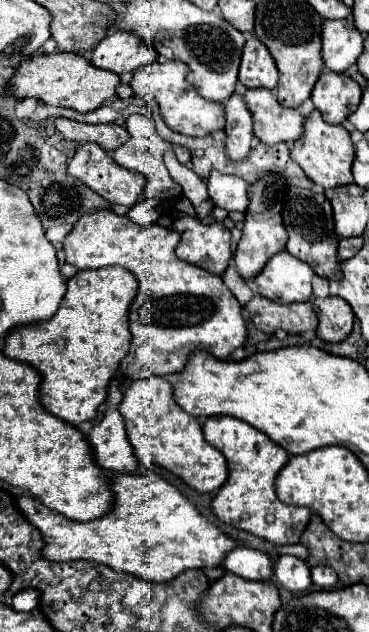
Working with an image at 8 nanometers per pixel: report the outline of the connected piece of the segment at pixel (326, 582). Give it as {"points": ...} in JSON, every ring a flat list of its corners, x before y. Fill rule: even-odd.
{"points":[[312,567,310,571,312,571,312,581,314,581,314,585,318,589,326,589,328,591,328,589,340,587,338,585,338,575,336,575,334,569,330,569,330,567]]}

